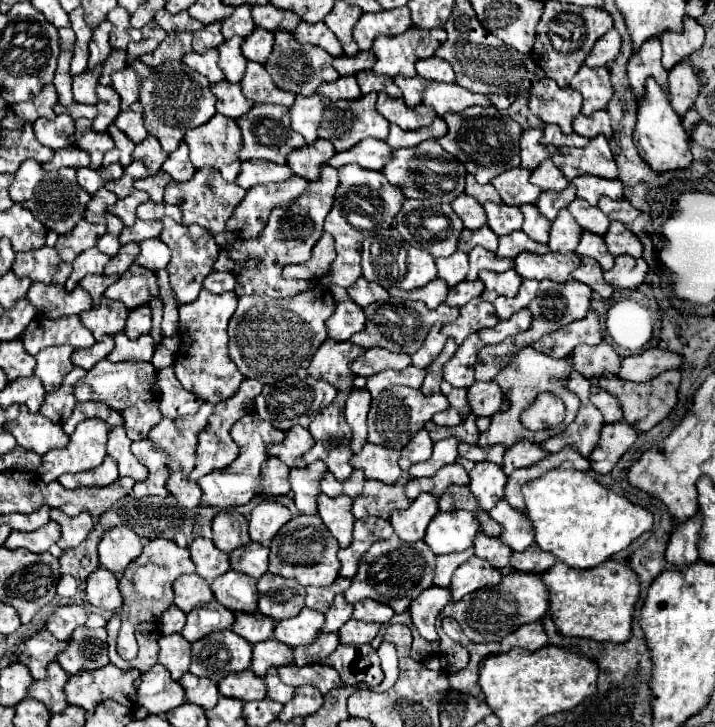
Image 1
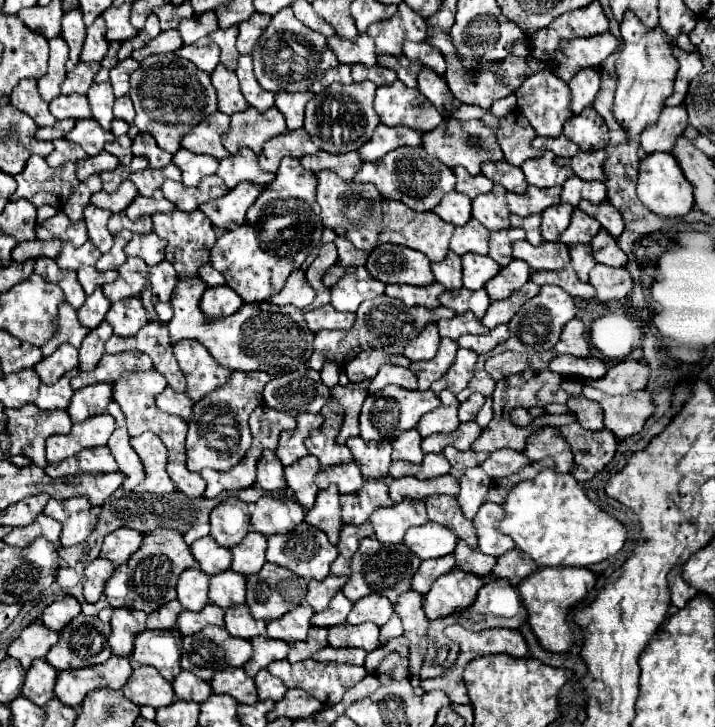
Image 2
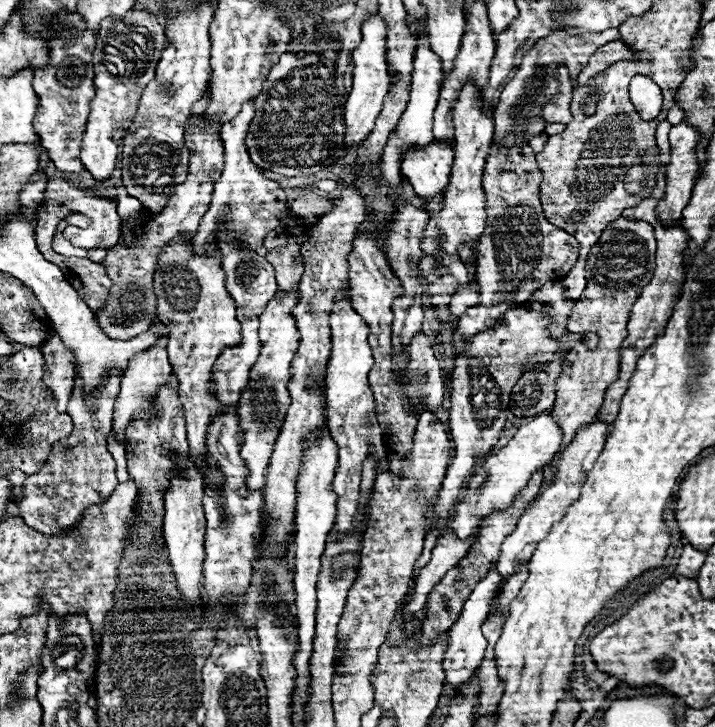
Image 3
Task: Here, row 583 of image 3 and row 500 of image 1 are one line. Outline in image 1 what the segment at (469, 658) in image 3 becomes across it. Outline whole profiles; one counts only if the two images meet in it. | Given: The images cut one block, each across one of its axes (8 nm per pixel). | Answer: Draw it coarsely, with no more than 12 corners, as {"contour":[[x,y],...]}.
{"contour":[[476,462],[470,490],[480,508],[490,510],[504,498],[508,476],[502,466]]}

